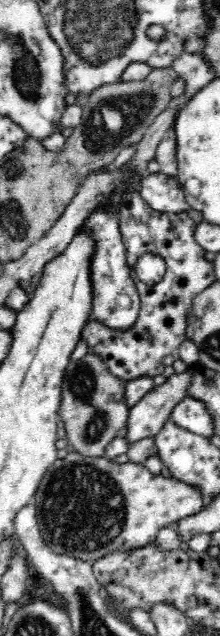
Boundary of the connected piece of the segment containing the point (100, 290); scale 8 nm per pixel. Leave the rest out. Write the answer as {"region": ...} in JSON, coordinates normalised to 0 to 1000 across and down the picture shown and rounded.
{"region":[[[432,335],[391,341],[386,346],[409,349],[409,360],[427,362],[427,373],[445,376],[445,395],[427,401],[423,426],[414,428],[432,462],[414,498],[514,520],[577,522],[632,502],[641,473],[573,407],[541,346],[477,338],[477,335]]]}

